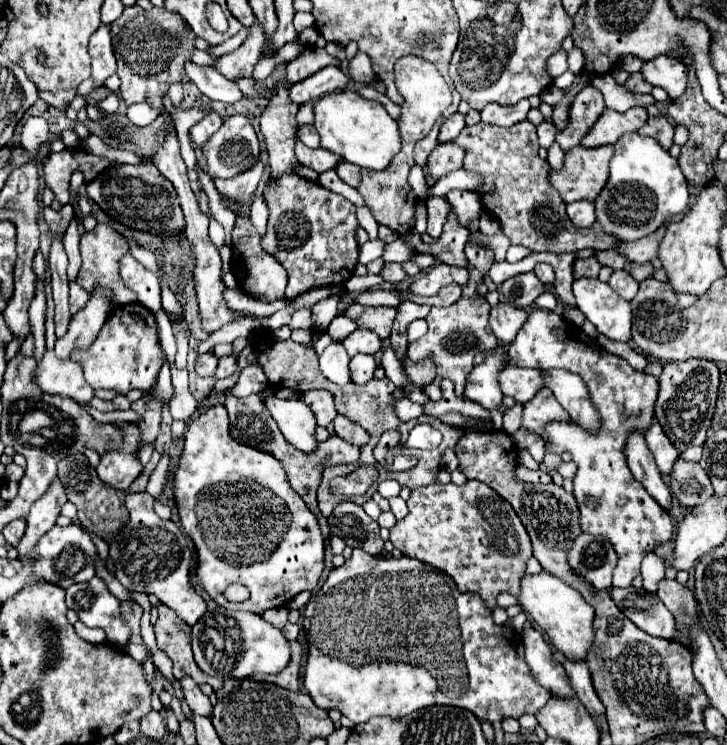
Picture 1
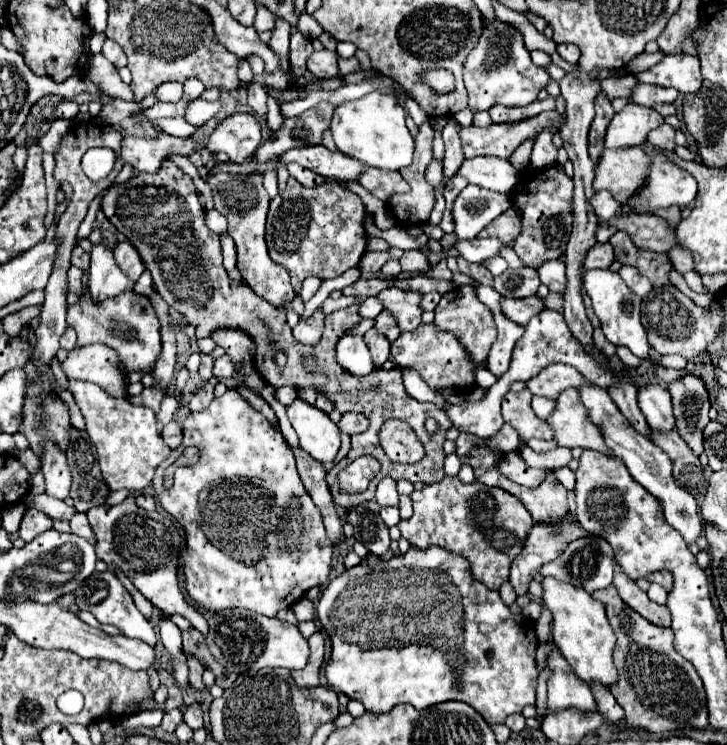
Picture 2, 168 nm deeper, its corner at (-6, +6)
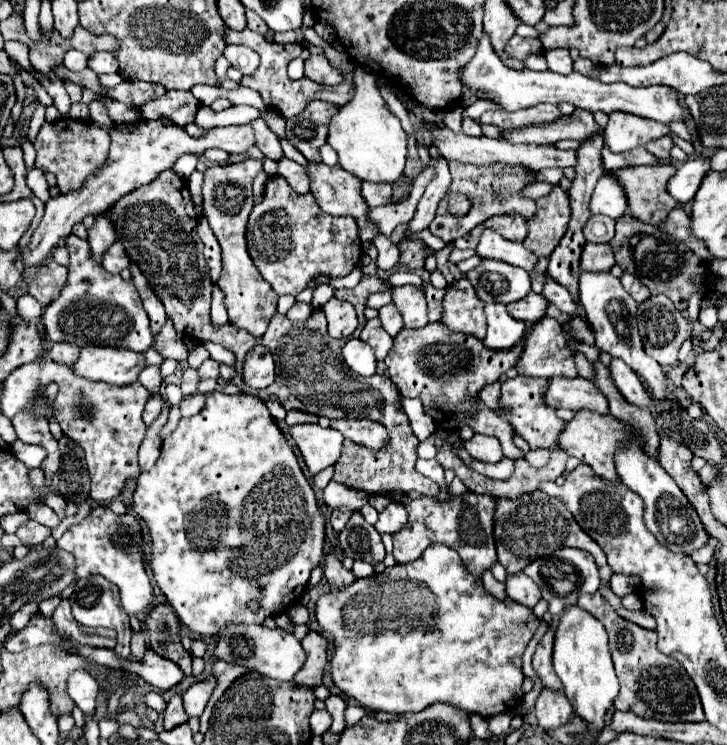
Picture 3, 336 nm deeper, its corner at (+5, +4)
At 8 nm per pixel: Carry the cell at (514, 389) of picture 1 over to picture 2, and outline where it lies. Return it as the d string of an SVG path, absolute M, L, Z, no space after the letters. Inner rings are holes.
M551 364L545 370L541 370L535 378L531 378L527 382L527 388L537 396L555 400L563 390L581 388L587 384L591 384L591 382L585 380L575 368L571 368L567 364Z

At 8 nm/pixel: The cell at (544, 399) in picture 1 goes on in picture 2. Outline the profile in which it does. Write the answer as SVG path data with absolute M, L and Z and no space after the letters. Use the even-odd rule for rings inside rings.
M575 388L561 392L557 398L557 408L547 422L555 430L555 442L559 446L595 450L605 456L613 456L603 440L601 430L591 422Z

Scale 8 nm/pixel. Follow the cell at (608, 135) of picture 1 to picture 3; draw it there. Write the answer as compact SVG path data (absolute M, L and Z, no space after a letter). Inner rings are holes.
M612 112L608 126L604 128L604 146L612 152L626 152L628 148L644 146L648 140L660 138L668 132L670 128L656 120Z

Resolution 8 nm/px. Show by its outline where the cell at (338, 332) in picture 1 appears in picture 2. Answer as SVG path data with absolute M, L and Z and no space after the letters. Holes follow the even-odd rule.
M371 296L361 304L361 316L363 318L377 318L381 310L383 310L383 302L379 302L377 296Z

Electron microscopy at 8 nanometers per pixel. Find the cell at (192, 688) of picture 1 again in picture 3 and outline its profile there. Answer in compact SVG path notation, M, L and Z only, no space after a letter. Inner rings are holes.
M158 606L146 620L148 628L148 642L154 652L160 656L172 660L182 668L186 676L190 676L190 662L192 656L184 650L180 644L180 632L178 632L178 616L168 606Z

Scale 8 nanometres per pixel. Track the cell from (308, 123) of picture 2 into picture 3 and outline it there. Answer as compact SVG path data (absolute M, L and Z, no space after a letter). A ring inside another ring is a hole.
M316 100L308 104L298 116L286 120L288 142L298 148L308 160L320 162L318 150L326 142L328 120L332 118L332 112L336 112L336 108L336 104Z

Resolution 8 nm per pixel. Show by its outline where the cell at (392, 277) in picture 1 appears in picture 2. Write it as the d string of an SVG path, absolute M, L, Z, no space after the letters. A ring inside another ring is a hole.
M407 250L401 256L401 266L403 266L403 272L419 274L419 272L427 272L429 270L429 260L419 250Z

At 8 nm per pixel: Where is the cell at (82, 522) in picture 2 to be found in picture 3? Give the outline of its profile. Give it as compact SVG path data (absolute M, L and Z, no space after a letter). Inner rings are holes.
M42 502L28 504L26 514L28 514L28 518L32 518L32 520L36 520L36 522L48 526L48 528L56 528L60 524L60 518L56 516L56 512L50 506L42 504Z

